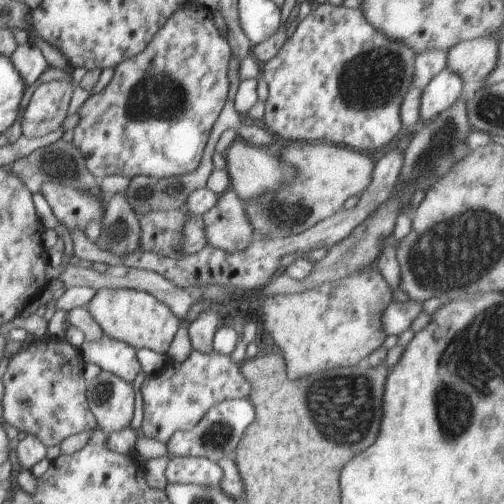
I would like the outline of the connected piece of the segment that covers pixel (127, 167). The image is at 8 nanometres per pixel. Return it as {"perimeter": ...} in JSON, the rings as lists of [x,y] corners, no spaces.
{"perimeter":[[[204,6],[180,7],[158,30],[141,54],[114,68],[110,82],[82,104],[72,144],[80,150],[85,168],[99,181],[104,176],[173,177],[194,172],[202,160],[211,130],[230,92],[231,46],[218,31],[218,16]]]}

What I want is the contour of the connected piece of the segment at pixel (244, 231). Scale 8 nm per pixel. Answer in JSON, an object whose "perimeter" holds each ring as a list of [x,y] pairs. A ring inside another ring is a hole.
{"perimeter":[[[228,188],[218,202],[204,212],[204,234],[208,244],[226,252],[243,252],[254,242],[254,230],[248,222],[244,201]]]}

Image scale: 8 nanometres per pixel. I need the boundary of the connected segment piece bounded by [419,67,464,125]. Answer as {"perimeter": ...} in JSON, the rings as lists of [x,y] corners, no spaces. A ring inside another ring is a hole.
{"perimeter":[[[444,67],[440,74],[437,74],[422,89],[420,96],[420,121],[419,125],[430,122],[438,114],[451,107],[462,94],[464,86],[463,78],[460,78],[456,72],[450,68]]]}

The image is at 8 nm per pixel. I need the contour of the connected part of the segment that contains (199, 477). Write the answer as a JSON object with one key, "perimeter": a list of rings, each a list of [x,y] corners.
{"perimeter":[[[175,456],[165,468],[169,484],[198,484],[198,486],[220,485],[224,470],[209,458]]]}

